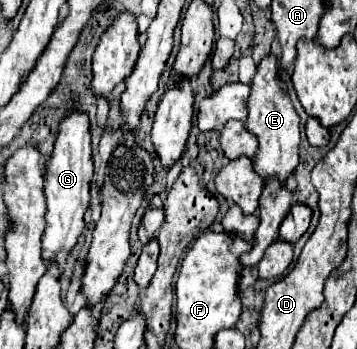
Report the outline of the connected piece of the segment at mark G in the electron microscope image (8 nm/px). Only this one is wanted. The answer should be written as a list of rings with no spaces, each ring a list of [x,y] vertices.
[[[70,113],[58,131],[54,143],[54,153],[44,175],[44,193],[46,193],[46,231],[42,235],[42,259],[46,263],[58,261],[58,255],[70,255],[76,247],[80,235],[86,229],[84,213],[90,205],[90,181],[92,181],[92,151],[90,151],[90,129],[88,115]]]

